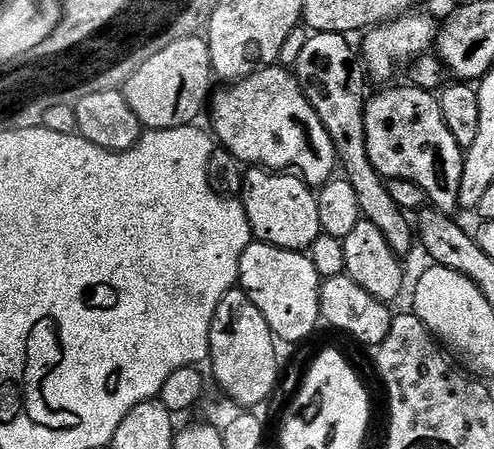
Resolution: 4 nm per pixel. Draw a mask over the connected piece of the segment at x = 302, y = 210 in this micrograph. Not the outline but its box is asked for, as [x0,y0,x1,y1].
[241,168,323,253]

